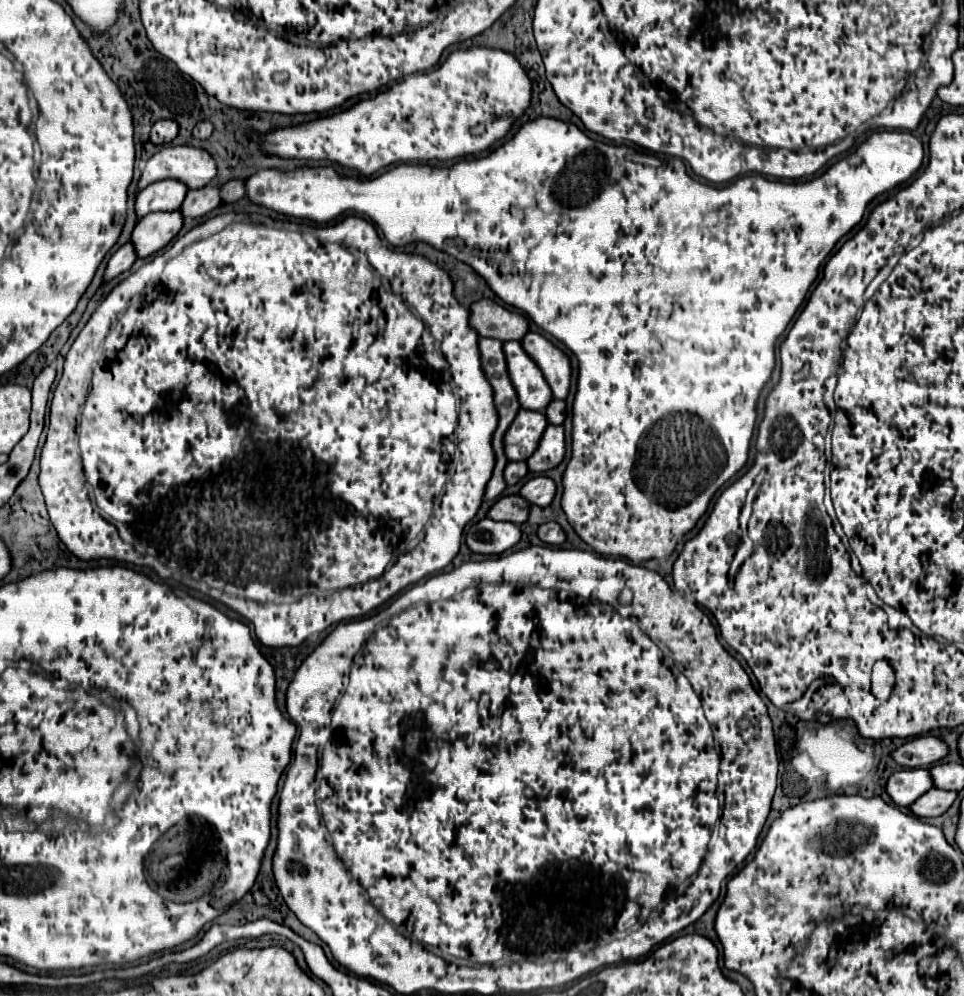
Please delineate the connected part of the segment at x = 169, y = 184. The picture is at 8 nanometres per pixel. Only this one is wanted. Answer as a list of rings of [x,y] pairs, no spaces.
[[[167,179],[167,181],[157,181],[145,187],[137,199],[135,199],[135,215],[137,219],[155,213],[155,211],[177,211],[187,195],[187,187],[183,183]]]

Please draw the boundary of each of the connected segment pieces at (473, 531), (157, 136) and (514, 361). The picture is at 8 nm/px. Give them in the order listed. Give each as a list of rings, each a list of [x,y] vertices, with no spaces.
[[[481,519],[465,529],[465,545],[479,555],[501,555],[521,539],[521,531],[515,523],[499,523],[493,519]]]
[[[167,119],[157,121],[151,127],[151,135],[149,135],[149,139],[151,139],[153,145],[167,145],[175,137],[177,137],[177,123],[175,121],[167,121]]]
[[[519,341],[503,343],[503,353],[507,359],[509,379],[517,391],[519,405],[523,409],[543,411],[543,407],[547,407],[547,401],[551,401],[553,397],[539,367],[529,359]]]

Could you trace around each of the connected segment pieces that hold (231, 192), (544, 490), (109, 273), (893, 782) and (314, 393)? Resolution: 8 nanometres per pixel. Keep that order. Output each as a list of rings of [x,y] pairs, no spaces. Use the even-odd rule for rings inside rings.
[[[227,181],[221,185],[221,203],[235,203],[243,197],[243,181]]]
[[[537,475],[537,477],[529,479],[529,481],[521,487],[519,495],[521,495],[525,501],[533,503],[533,505],[547,507],[547,505],[553,501],[553,495],[555,495],[555,483],[553,483],[549,477],[545,477],[545,475]]]
[[[125,243],[123,247],[119,247],[119,249],[111,255],[111,259],[109,259],[107,267],[105,267],[103,281],[111,281],[113,277],[117,277],[117,275],[129,271],[131,265],[135,263],[135,259],[137,259],[137,255],[135,255],[135,249],[133,249],[131,243]]]
[[[905,769],[905,771],[893,773],[889,777],[885,791],[897,807],[909,807],[913,801],[917,801],[931,787],[933,787],[933,783],[931,783],[929,771],[925,771],[925,769]]]
[[[221,215],[194,227],[176,240],[168,251],[158,254],[157,258],[155,256],[152,261],[130,274],[123,283],[119,283],[95,309],[75,339],[69,355],[65,357],[63,375],[55,387],[55,397],[51,399],[49,431],[41,451],[39,485],[45,495],[53,527],[57,529],[67,549],[79,559],[89,561],[113,557],[119,561],[151,567],[161,579],[175,579],[183,585],[187,585],[187,581],[195,581],[195,585],[199,585],[201,581],[207,585],[209,597],[225,603],[255,625],[255,633],[263,645],[295,647],[301,645],[309,635],[321,633],[333,623],[359,619],[371,613],[407,585],[417,583],[451,563],[459,551],[463,527],[469,519],[475,517],[487,479],[491,477],[495,465],[491,433],[495,431],[497,415],[495,405],[491,403],[491,385],[487,379],[483,379],[483,371],[479,367],[479,349],[475,347],[479,337],[467,323],[469,311],[453,297],[453,283],[443,269],[423,257],[387,249],[381,243],[375,227],[363,217],[345,217],[337,225],[323,227],[317,223],[315,227],[306,226],[300,221],[298,225],[307,228],[301,233],[298,225],[289,219],[273,219],[276,221],[275,226],[253,225],[253,222],[244,220],[249,216],[252,215]],[[317,233],[323,233],[323,241],[317,237]],[[435,339],[441,341],[441,355],[435,351]],[[81,405],[81,431],[77,433],[75,425]],[[453,433],[459,439],[459,461],[455,465],[455,475],[447,481],[449,461],[455,453]],[[81,441],[85,441],[85,449],[91,449],[91,459],[99,463],[99,467],[95,467],[99,477],[91,483],[95,485],[97,507],[103,509],[111,519],[123,523],[133,533],[133,543],[125,543],[119,537],[117,527],[95,513],[85,487],[87,477],[83,471],[83,447],[79,447]],[[61,447],[79,447],[79,455],[61,453]],[[347,587],[353,587],[353,593],[339,593]]]

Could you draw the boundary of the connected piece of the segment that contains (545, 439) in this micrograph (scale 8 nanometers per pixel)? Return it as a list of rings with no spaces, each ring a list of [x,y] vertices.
[[[549,425],[537,445],[537,451],[527,459],[527,467],[531,473],[543,473],[557,467],[563,455],[565,455],[563,427]]]

